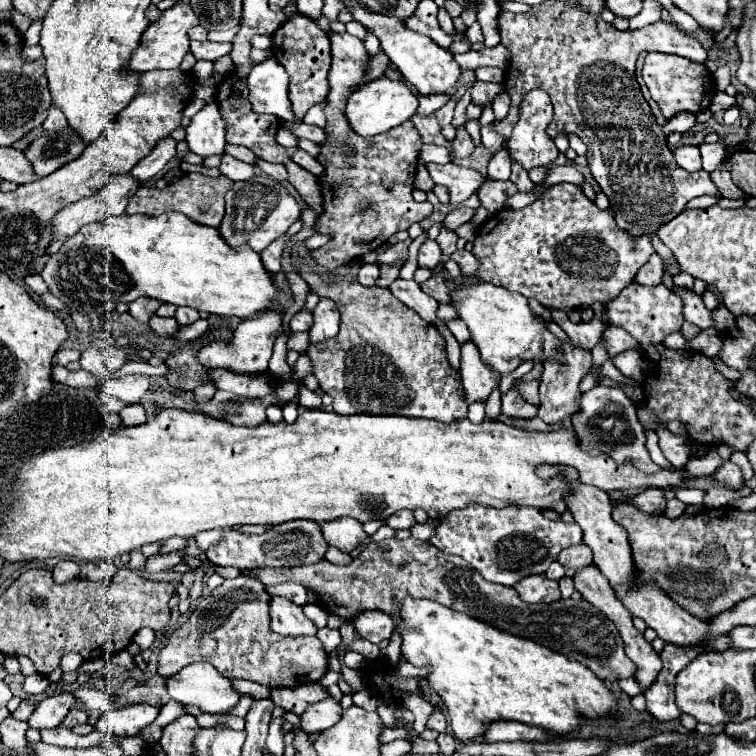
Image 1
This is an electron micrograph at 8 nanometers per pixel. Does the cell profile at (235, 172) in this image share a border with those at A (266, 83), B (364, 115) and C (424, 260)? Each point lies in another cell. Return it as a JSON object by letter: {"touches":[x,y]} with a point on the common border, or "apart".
{"A":"apart","B":"apart","C":"apart"}

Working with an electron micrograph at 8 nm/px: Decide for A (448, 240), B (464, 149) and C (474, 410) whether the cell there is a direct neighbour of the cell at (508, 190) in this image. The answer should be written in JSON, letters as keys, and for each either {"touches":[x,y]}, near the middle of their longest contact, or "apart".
{"A":"apart","B":"apart","C":"apart"}

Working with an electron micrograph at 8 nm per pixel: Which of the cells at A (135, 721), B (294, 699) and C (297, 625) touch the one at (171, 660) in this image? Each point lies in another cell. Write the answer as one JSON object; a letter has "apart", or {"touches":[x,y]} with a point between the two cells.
{"A":"apart","B":{"touches":[295,686]},"C":{"touches":[281,633]}}

